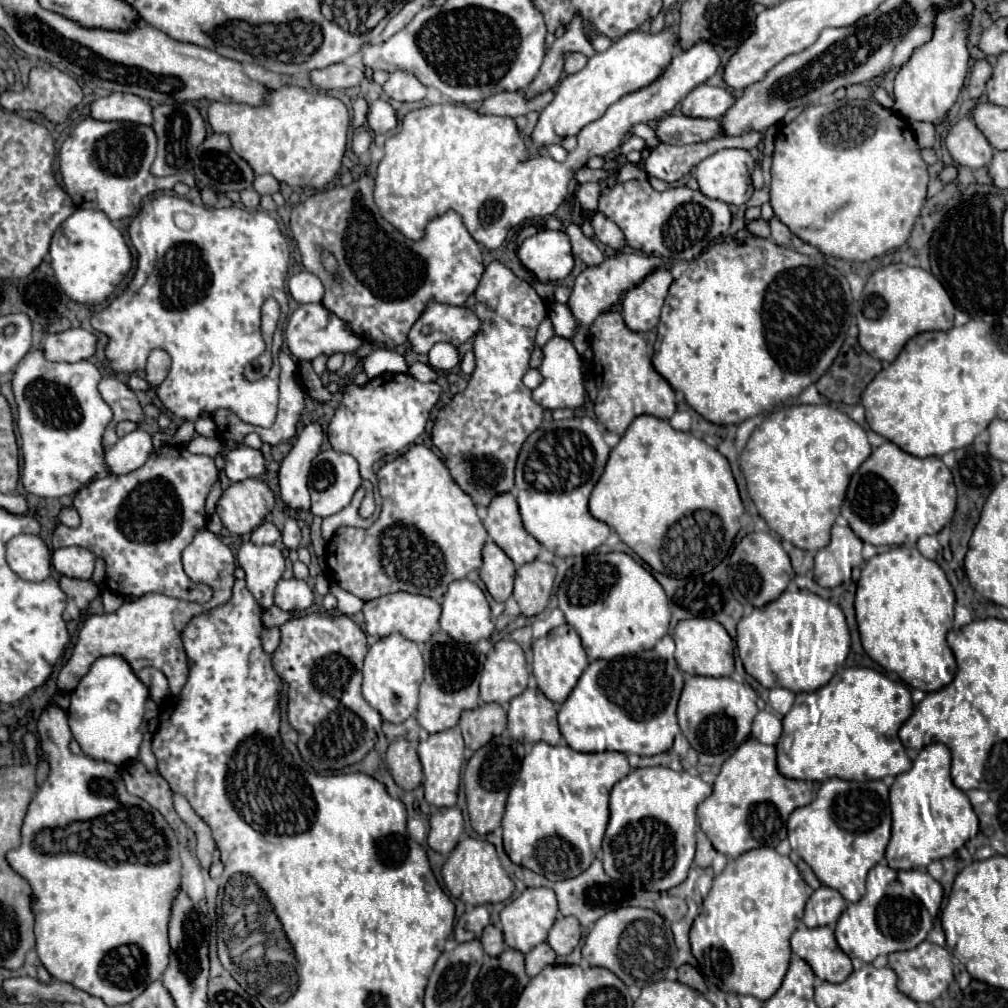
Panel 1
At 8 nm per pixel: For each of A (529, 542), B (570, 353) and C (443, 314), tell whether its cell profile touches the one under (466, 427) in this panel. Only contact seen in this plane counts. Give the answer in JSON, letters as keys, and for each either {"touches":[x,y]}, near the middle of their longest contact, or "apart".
{"A":{"touches":[498,495]},"B":{"touches":[536,401]},"C":{"touches":[479,320]}}

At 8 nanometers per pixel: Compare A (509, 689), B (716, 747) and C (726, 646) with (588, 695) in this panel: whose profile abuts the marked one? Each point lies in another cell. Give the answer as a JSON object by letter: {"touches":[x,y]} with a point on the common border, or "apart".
{"A":"apart","B":{"touches":[676,716]},"C":{"touches":[679,668]}}

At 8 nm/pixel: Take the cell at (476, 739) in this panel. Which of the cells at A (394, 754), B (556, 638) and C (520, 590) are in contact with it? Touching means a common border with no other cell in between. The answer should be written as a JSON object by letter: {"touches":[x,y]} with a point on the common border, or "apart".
{"A":"apart","B":"apart","C":"apart"}

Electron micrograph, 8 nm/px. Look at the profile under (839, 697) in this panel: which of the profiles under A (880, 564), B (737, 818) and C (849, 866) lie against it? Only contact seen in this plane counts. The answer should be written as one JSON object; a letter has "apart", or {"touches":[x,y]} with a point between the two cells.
{"A":{"touches":[905,684]},"B":{"touches":[785,775]},"C":{"touches":[849,780]}}

